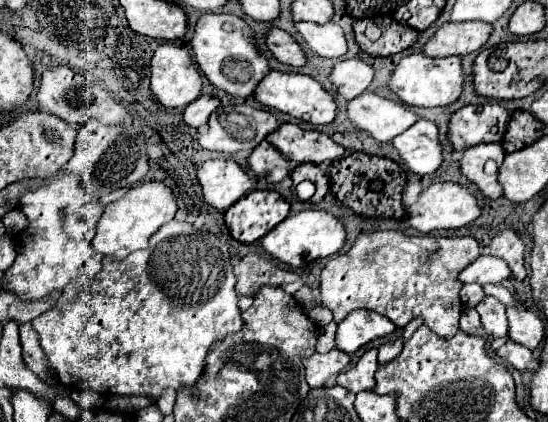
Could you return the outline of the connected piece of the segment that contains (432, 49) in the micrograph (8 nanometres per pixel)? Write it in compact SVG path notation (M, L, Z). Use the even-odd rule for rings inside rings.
M447 22L427 40L423 54L431 58L469 54L487 42L491 30L487 22Z

